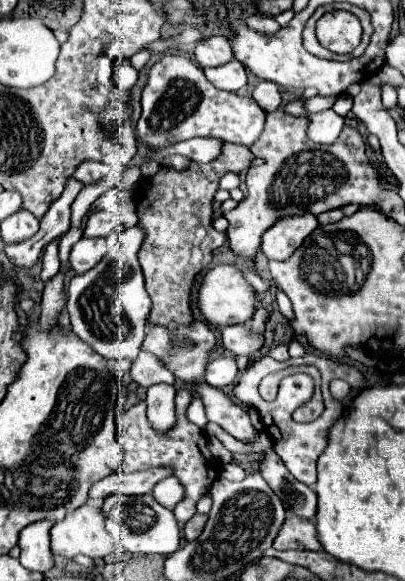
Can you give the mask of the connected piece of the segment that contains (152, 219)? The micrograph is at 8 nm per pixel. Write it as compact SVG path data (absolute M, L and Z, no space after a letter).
M222 143L220 155L210 163L190 161L182 171L174 167L160 167L160 171L142 181L138 201L138 227L144 231L144 243L138 259L146 279L146 291L152 299L152 311L148 321L176 331L182 325L192 323L190 313L190 287L202 269L212 261L212 251L224 245L226 233L216 231L212 225L212 199L218 191L218 181L226 173L240 173L254 163L254 155L248 147Z

